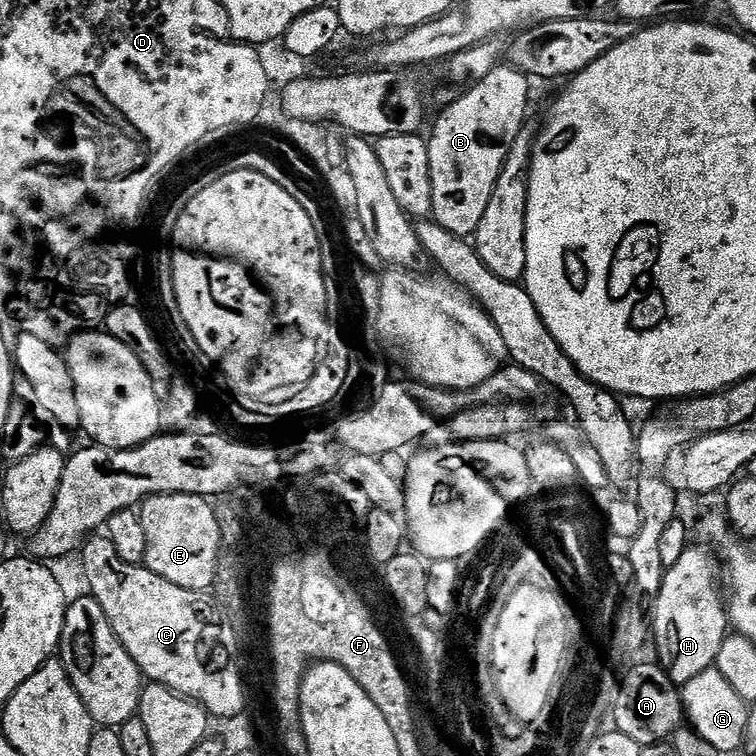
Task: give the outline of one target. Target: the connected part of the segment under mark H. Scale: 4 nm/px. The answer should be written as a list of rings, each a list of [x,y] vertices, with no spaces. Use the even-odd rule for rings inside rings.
[[[690,546],[684,551],[682,558],[678,558],[678,562],[674,562],[674,566],[667,568],[664,580],[661,582],[660,593],[651,610],[650,636],[654,642],[656,639],[657,657],[655,656],[655,659],[678,686],[690,682],[692,678],[715,665],[718,650],[722,646],[725,636],[730,632],[726,596],[722,591],[722,568],[718,563],[717,553],[711,547],[703,547]]]

